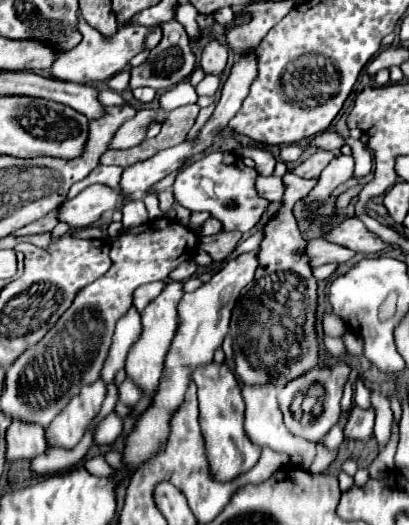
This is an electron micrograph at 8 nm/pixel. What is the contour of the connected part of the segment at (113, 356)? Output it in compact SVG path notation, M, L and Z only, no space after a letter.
M131 308L115 326L115 334L113 334L113 342L111 342L111 350L107 354L107 364L101 370L101 380L103 382L111 382L115 372L121 370L125 366L125 358L127 352L131 348L131 344L139 338L137 334L141 332L141 316L135 308Z

